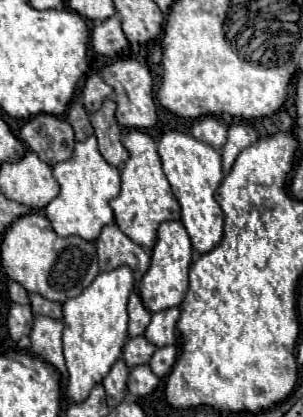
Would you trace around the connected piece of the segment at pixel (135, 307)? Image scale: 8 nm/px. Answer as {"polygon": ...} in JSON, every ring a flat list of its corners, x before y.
{"polygon":[[135,291,129,295,127,313,129,313,129,339,143,335,151,321,151,313,141,305,141,299,137,297]]}

